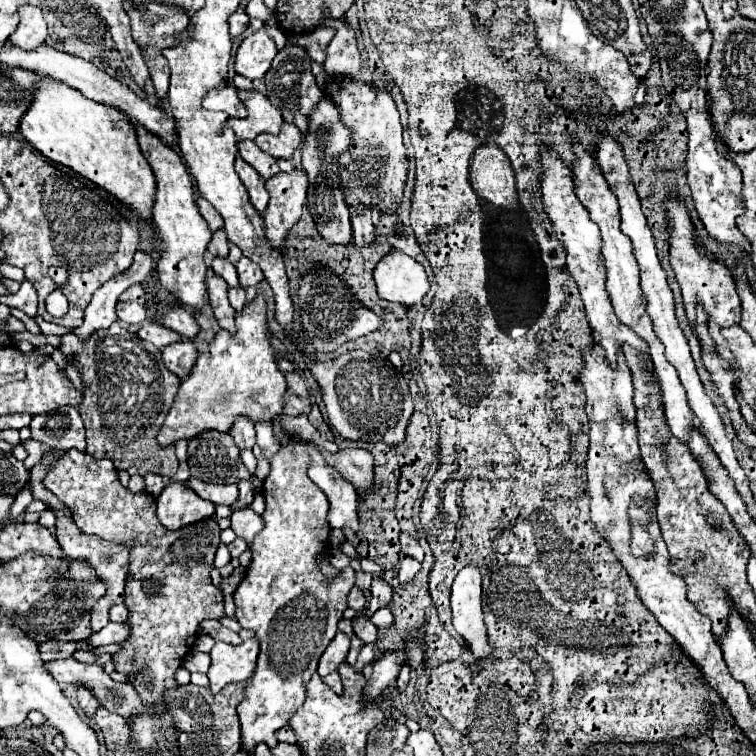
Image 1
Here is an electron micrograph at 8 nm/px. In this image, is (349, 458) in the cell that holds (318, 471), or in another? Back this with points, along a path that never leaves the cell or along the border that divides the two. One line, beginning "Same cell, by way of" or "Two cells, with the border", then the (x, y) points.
Two cells, with the border (319, 448), (325, 462), (331, 468), (335, 468), (347, 482), (350, 482), (355, 487), (358, 495), (361, 496)

